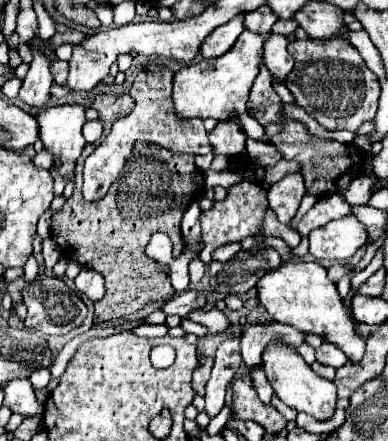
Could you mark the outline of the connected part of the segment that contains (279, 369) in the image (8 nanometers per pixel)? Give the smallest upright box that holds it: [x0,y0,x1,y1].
[262,338,336,420]

